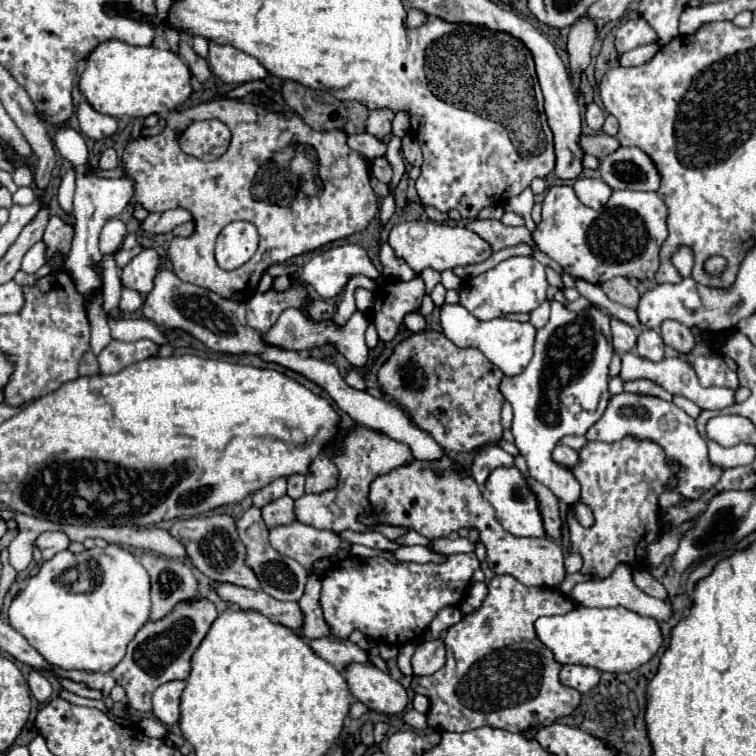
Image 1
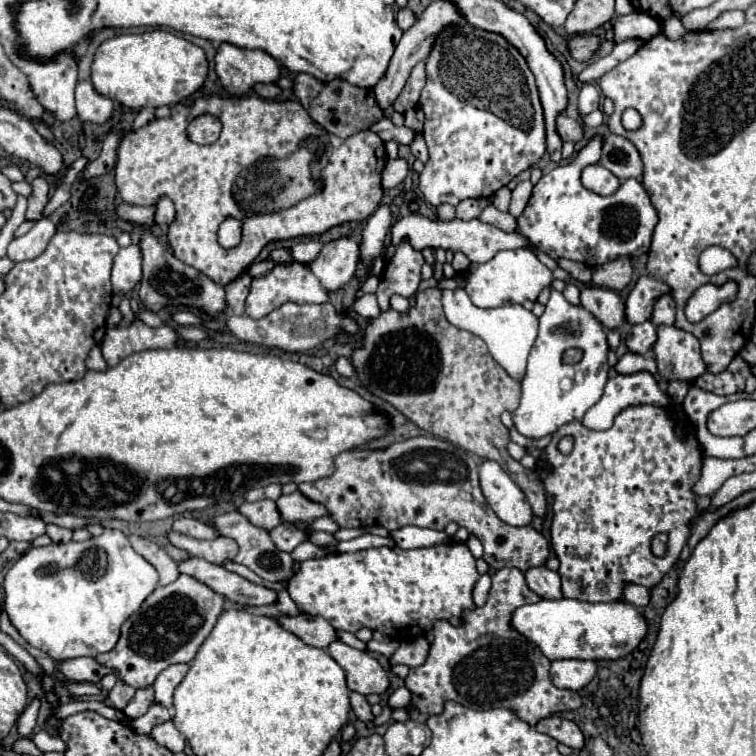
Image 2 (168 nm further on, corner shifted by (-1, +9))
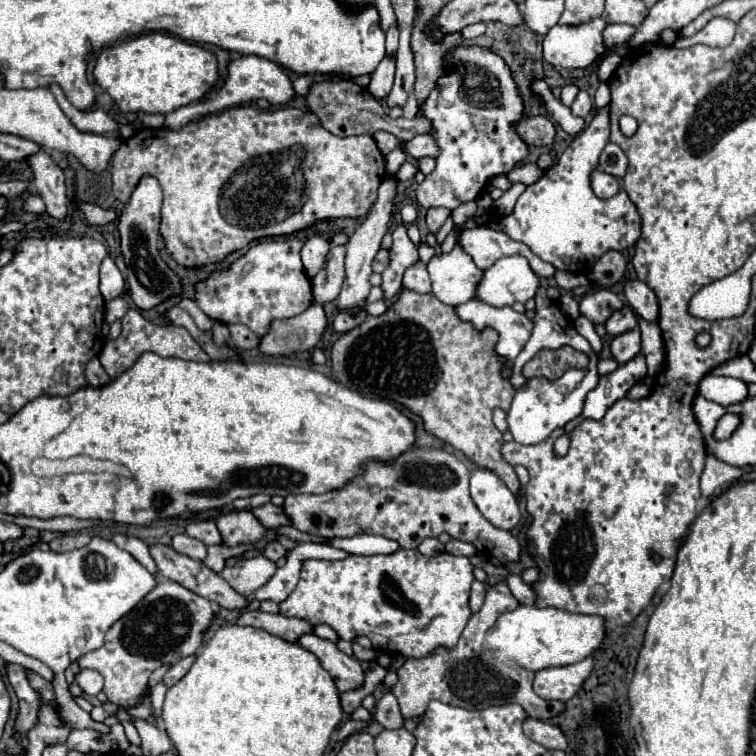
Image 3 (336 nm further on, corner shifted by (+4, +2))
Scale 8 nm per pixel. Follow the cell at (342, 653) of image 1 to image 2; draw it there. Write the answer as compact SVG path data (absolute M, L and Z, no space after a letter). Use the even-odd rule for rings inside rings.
M298 614L294 618L278 618L278 622L314 648L328 648L332 642L338 640L336 630L324 618L318 618L312 614Z

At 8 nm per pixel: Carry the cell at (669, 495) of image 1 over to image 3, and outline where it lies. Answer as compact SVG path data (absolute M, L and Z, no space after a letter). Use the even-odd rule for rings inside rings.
M707 455L705 471L701 475L701 493L703 497L713 497L717 489L741 479L741 469L719 461L715 455Z

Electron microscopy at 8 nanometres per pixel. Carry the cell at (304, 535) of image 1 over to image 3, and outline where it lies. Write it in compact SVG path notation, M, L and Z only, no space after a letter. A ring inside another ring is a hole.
M271 541L271 543L267 543L267 547L265 547L263 555L265 555L267 559L271 559L271 561L277 561L279 557L285 557L285 555L287 555L287 549L285 549L281 543Z

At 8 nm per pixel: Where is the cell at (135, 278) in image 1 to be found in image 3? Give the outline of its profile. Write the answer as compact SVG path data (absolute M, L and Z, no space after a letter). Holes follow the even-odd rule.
M105 257L103 263L101 263L101 269L99 269L99 275L101 275L101 281L99 281L99 291L103 295L105 301L109 299L115 299L121 295L123 291L123 285L125 285L125 279L121 275L121 271L117 269L115 261L111 257Z

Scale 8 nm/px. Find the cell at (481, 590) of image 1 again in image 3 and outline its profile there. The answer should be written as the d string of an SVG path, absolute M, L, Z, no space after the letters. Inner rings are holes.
M475 581L471 587L471 597L469 597L469 607L473 613L477 613L481 609L483 599L485 599L485 585L481 581Z

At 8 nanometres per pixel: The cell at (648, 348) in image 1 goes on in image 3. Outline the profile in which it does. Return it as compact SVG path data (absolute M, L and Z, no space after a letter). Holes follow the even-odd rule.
M631 329L627 333L613 337L611 353L613 353L613 359L617 363L625 363L625 361L633 359L637 353L641 353L641 333L639 333L639 329Z

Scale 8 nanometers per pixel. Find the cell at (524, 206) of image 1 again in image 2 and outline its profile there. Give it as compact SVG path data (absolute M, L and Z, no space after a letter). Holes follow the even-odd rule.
M524 180L524 182L520 182L514 190L512 190L512 202L510 202L510 214L512 216L520 216L522 212L524 212L524 208L526 208L526 204L528 204L528 200L530 200L530 196L532 196L532 182L530 180Z

